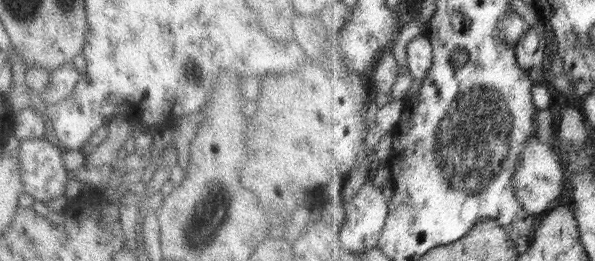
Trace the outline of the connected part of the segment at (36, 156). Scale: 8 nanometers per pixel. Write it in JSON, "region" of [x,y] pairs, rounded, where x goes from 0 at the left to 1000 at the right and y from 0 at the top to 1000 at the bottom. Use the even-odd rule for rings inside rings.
{"region":[[[54,525],[32,540],[27,594],[35,736],[74,782],[109,743],[116,667],[96,556]]]}

